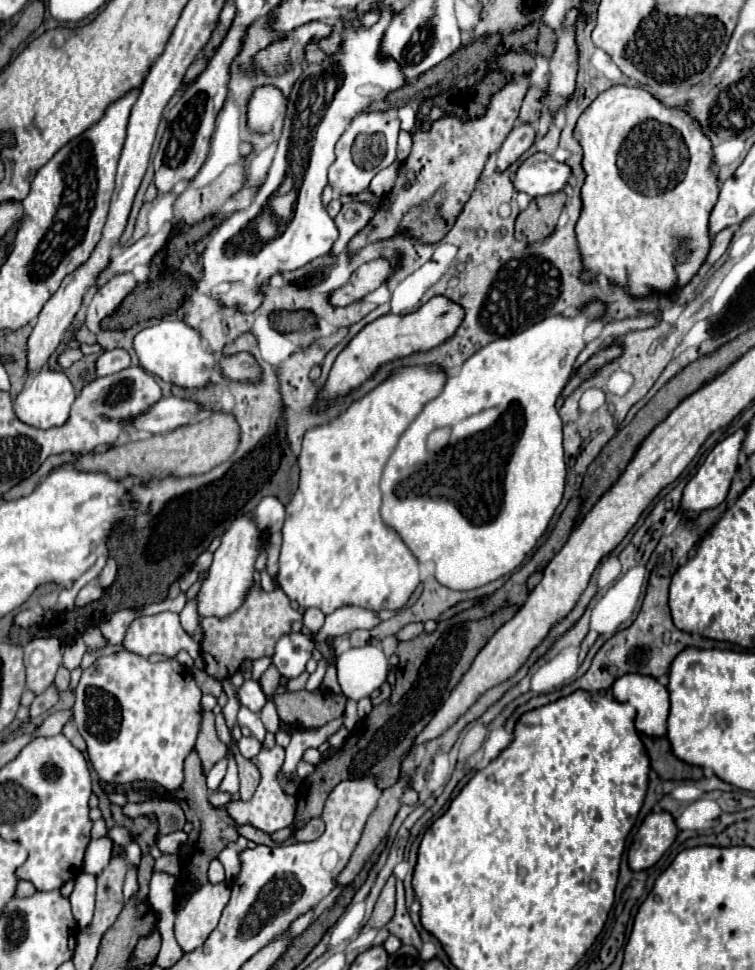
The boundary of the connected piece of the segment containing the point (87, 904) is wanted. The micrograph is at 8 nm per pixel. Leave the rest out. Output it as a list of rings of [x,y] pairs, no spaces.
[[[78,874],[76,876],[76,888],[70,894],[72,914],[80,928],[86,928],[94,914],[94,896],[96,896],[96,876],[92,874]]]

